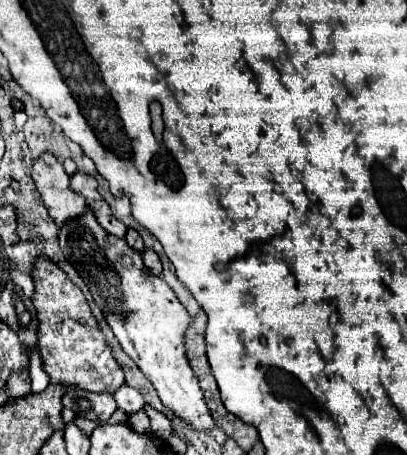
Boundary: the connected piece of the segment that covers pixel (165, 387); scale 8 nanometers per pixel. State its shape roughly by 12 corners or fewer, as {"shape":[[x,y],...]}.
{"shape":[[90,211],[60,227],[120,347],[192,431],[214,421],[192,319]]}

